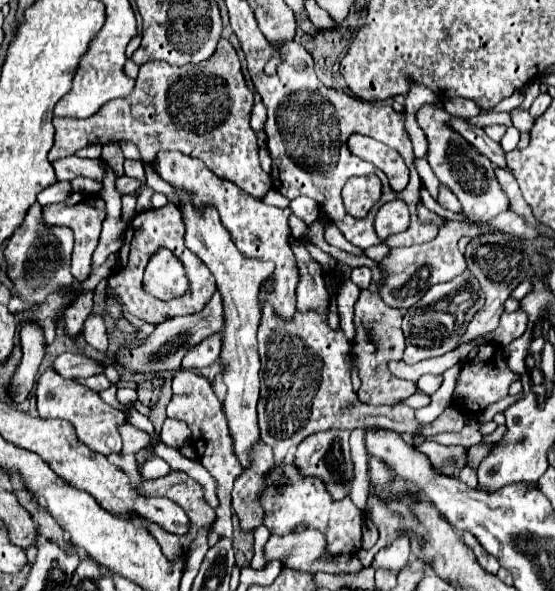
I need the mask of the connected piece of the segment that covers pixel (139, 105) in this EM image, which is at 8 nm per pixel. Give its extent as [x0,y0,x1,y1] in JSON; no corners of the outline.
[48,38,272,198]

